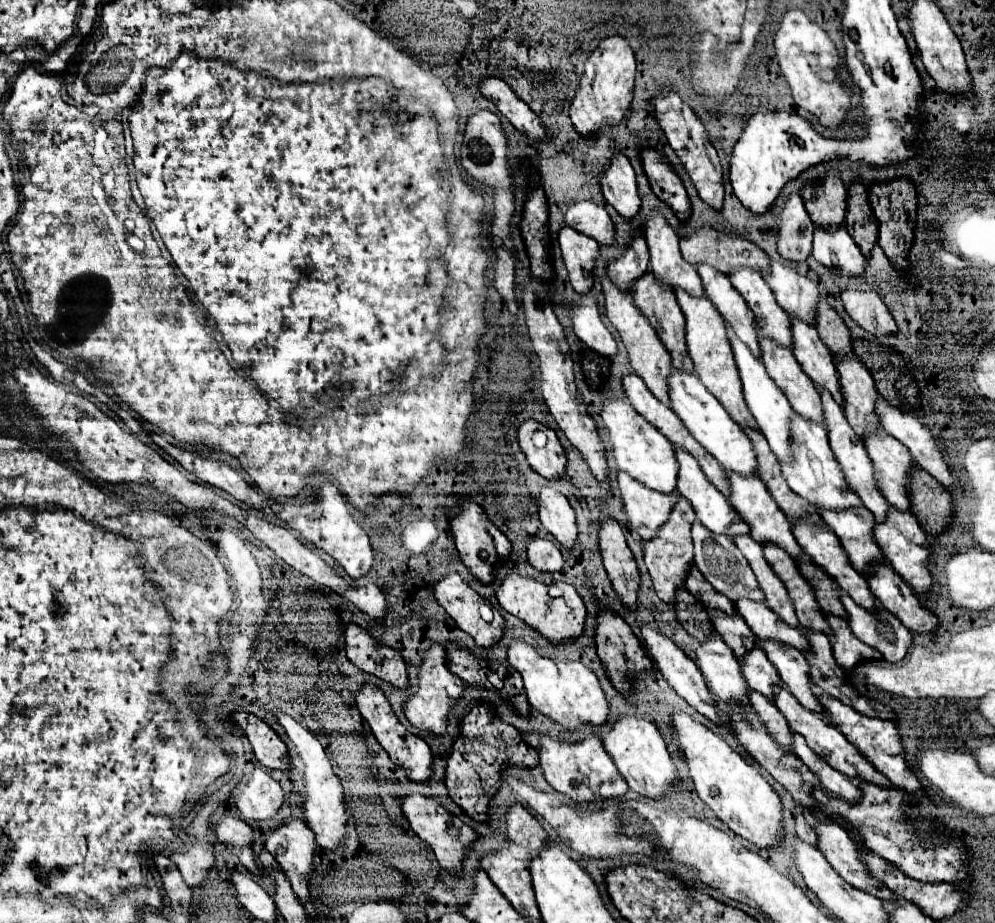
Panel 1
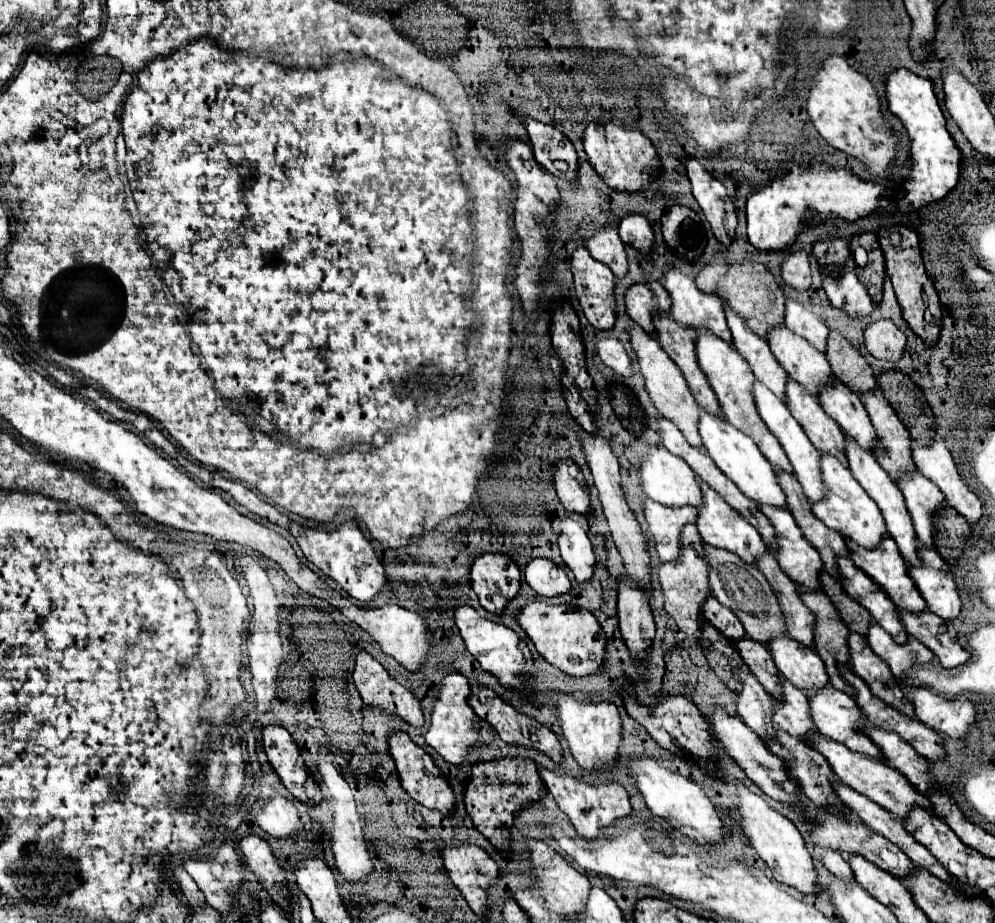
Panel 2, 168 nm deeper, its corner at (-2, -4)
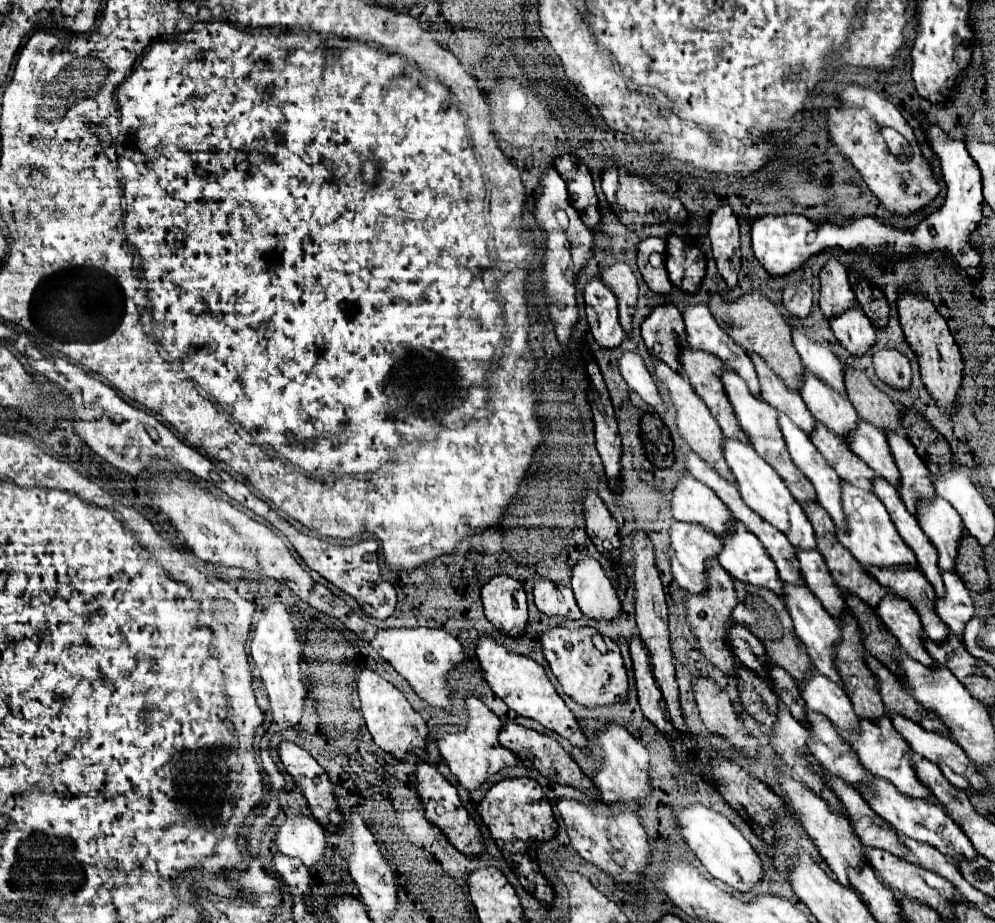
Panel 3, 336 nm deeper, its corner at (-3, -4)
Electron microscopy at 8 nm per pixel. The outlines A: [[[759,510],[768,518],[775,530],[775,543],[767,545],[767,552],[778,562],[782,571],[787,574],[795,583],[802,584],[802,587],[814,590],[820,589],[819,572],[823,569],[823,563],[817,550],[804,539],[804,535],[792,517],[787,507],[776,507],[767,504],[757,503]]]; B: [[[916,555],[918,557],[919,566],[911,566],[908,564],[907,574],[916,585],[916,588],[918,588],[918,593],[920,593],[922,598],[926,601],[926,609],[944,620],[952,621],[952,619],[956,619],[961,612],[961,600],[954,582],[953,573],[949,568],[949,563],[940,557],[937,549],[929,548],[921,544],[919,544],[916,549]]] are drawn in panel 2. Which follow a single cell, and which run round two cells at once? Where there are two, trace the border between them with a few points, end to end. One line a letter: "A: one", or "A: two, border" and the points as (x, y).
A: one
B: one

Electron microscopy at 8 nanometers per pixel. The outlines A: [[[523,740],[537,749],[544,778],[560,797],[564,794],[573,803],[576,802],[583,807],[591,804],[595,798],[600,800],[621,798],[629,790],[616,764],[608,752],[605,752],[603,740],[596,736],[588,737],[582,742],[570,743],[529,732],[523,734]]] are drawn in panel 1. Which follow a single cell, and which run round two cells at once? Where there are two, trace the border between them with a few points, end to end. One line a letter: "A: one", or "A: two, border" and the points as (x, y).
A: one

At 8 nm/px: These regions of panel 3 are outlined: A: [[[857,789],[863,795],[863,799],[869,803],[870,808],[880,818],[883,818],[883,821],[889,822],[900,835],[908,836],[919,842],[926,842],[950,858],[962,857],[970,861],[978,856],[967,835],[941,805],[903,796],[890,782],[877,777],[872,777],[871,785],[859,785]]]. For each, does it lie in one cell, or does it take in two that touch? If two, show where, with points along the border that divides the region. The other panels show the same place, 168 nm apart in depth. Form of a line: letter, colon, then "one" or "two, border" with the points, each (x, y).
A: one

